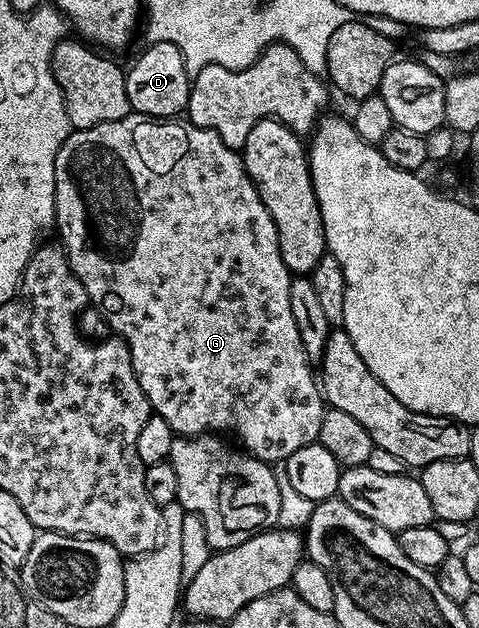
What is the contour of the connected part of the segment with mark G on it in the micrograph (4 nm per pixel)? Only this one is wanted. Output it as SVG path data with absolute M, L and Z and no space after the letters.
M132 113L124 119L89 129L72 130L60 142L59 151L53 157L54 226L59 227L61 246L67 253L73 273L81 285L85 285L88 300L97 305L108 328L127 344L135 376L152 412L169 421L169 429L173 429L176 436L194 437L208 433L236 435L247 454L265 463L279 465L297 453L297 449L318 440L325 410L316 372L315 375L311 372L312 360L305 353L305 345L301 345L301 333L297 333L297 321L293 321L293 309L289 306L293 276L285 261L281 261L277 225L273 225L269 209L265 209L249 173L243 167L242 154L236 148L225 145L217 133L179 122L183 121L160 121Z

